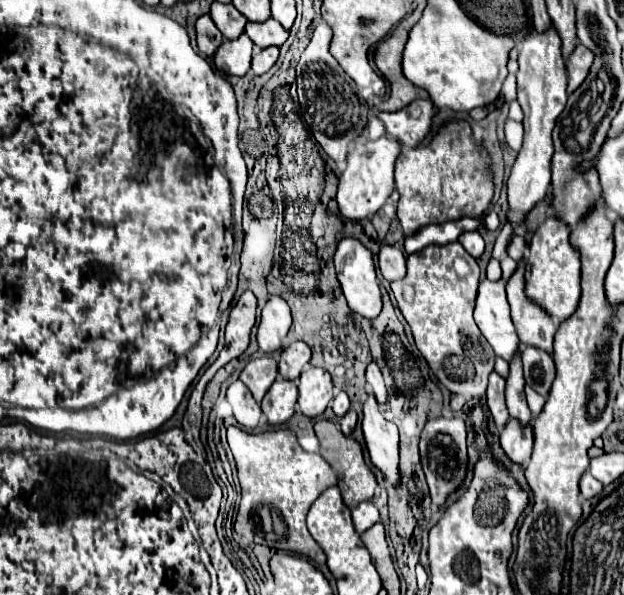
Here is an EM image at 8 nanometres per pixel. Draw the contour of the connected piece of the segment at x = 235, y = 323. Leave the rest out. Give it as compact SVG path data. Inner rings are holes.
M243 292L241 298L237 300L237 304L233 306L231 314L229 314L229 322L227 322L227 328L225 328L225 348L221 350L219 358L205 370L205 374L197 382L191 400L201 398L201 392L205 388L205 384L213 378L213 374L221 366L225 366L233 358L239 358L247 350L249 334L251 334L251 328L255 324L255 308L257 308L257 298L253 296L253 292Z

